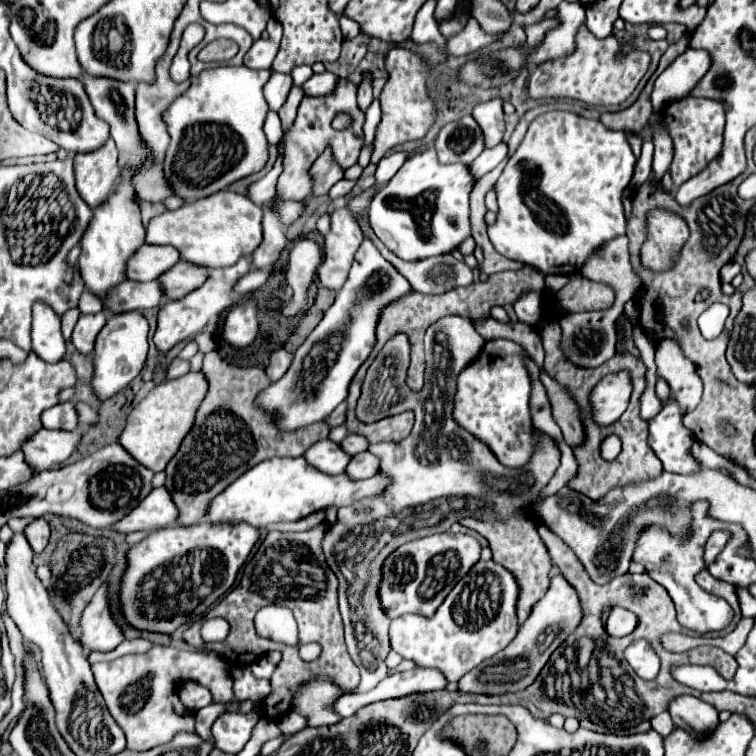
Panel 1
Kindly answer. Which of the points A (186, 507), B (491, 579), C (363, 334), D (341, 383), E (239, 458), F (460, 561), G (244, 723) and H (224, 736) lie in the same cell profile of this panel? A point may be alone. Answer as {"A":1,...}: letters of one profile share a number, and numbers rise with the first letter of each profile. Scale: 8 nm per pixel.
{"A":1,"B":2,"C":3,"D":3,"E":1,"F":4,"G":5,"H":5}

